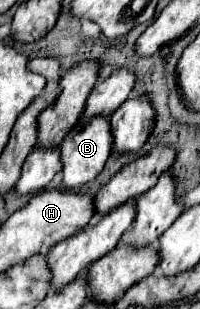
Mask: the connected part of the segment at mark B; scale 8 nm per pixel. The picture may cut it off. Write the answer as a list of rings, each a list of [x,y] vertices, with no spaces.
[[[105,117],[91,119],[89,123],[85,123],[81,127],[77,125],[75,129],[71,129],[69,135],[65,135],[63,143],[59,145],[59,155],[61,155],[61,165],[63,165],[61,167],[63,187],[75,189],[75,187],[81,187],[81,185],[93,181],[103,171],[103,165],[111,155],[111,143],[113,143],[113,137],[111,137],[111,129],[109,129],[109,121]]]

